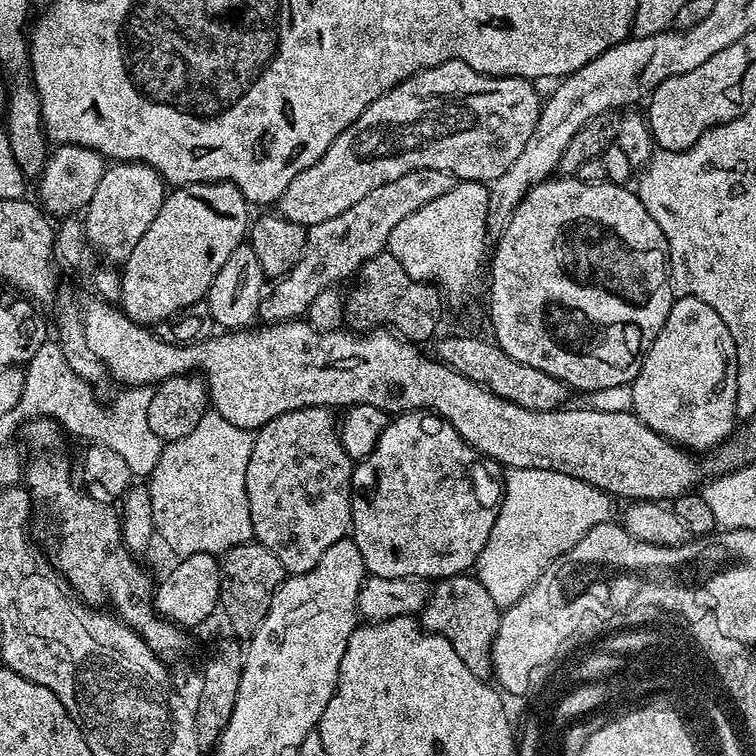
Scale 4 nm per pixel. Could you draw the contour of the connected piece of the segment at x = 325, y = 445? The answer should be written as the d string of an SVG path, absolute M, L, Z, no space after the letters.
M299 408L298 410L290 410L261 426L255 433L252 441L252 449L250 450L250 462L246 466L246 494L250 502L250 522L252 523L252 534L255 543L266 546L266 550L270 550L274 554L274 558L278 558L278 562L282 562L285 573L299 574L308 572L318 562L318 558L322 558L322 554L326 552L339 540L345 539L349 535L352 527L352 470L354 462L346 454L346 450L340 441L340 429L338 420L331 408Z

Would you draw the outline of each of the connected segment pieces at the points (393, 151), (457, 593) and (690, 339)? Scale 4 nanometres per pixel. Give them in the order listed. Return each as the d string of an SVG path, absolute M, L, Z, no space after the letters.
M457 60L416 72L386 94L382 94L382 98L370 102L370 106L366 106L364 113L346 130L342 130L342 134L338 134L338 138L334 138L334 142L328 147L326 154L322 154L322 158L318 158L318 162L314 162L314 166L302 170L302 174L295 176L290 182L290 186L286 186L286 190L282 190L280 199L274 205L275 211L279 215L285 216L290 222L298 222L307 230L313 228L318 222L327 222L329 218L335 218L337 214L342 214L342 210L350 210L350 206L354 206L354 202L358 202L361 198L366 198L366 194L370 194L370 190L378 190L378 186L382 186L386 182L394 182L394 178L398 178L401 172L429 168L430 170L449 172L460 182L465 180L494 181L502 174L506 174L506 170L510 170L510 166L514 166L514 158L518 158L518 154L522 154L526 142L530 142L530 134L534 134L542 103L542 96L536 93L536 87L537 85L533 81L526 80L523 76L487 76Z
M461 574L446 576L435 581L430 598L418 619L429 632L444 636L450 646L454 646L458 658L466 662L470 674L480 680L488 680L493 675L492 647L498 634L502 609L496 605L494 598L486 594L486 586L475 575Z
M681 296L673 299L668 320L658 330L658 338L644 355L638 378L630 385L632 391L631 411L646 426L650 426L658 435L680 445L685 450L700 454L709 448L715 449L733 435L732 423L738 420L736 395L738 378L736 377L736 347L726 322L706 302L693 296Z

